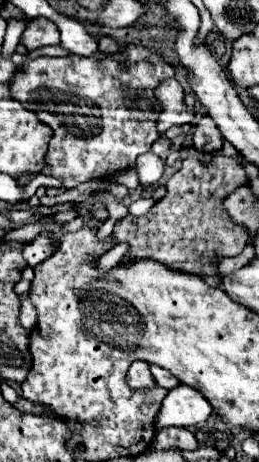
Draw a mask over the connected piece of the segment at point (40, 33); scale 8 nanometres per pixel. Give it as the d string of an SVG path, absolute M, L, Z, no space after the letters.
M44 17L30 19L20 37L20 43L28 49L28 53L32 53L44 45L60 45L58 27L50 19L44 19Z

